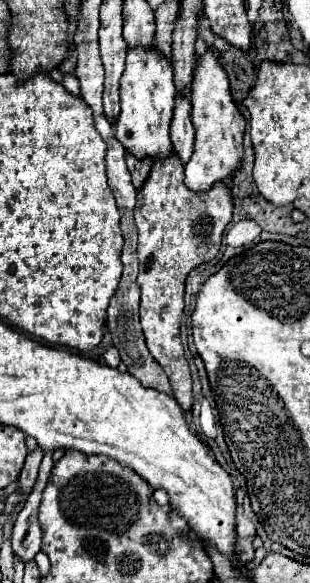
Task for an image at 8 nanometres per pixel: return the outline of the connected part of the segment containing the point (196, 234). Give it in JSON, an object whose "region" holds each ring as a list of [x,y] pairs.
{"region":[[[175,153],[163,161],[153,161],[153,169],[137,193],[135,225],[139,231],[139,277],[141,287],[141,325],[147,347],[167,373],[173,397],[183,413],[191,411],[191,373],[179,337],[187,275],[211,261],[221,249],[221,237],[231,221],[233,203],[225,183],[217,183],[209,193],[191,193],[183,183],[183,165]]]}

